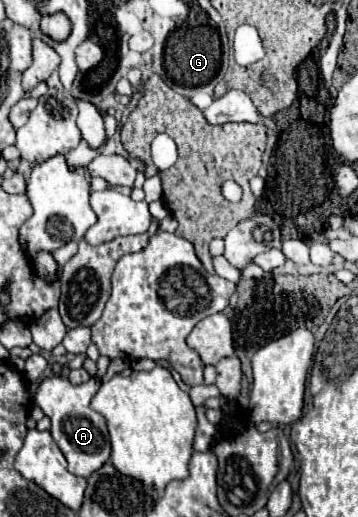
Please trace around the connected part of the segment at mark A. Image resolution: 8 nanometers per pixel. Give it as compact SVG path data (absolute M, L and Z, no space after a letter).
M51 374L37 384L35 404L49 416L51 420L51 436L61 448L63 456L69 462L69 472L75 476L89 478L95 470L99 470L111 456L111 442L105 418L91 408L91 398L99 390L99 380L91 378L79 386L71 384L67 378L59 374Z

